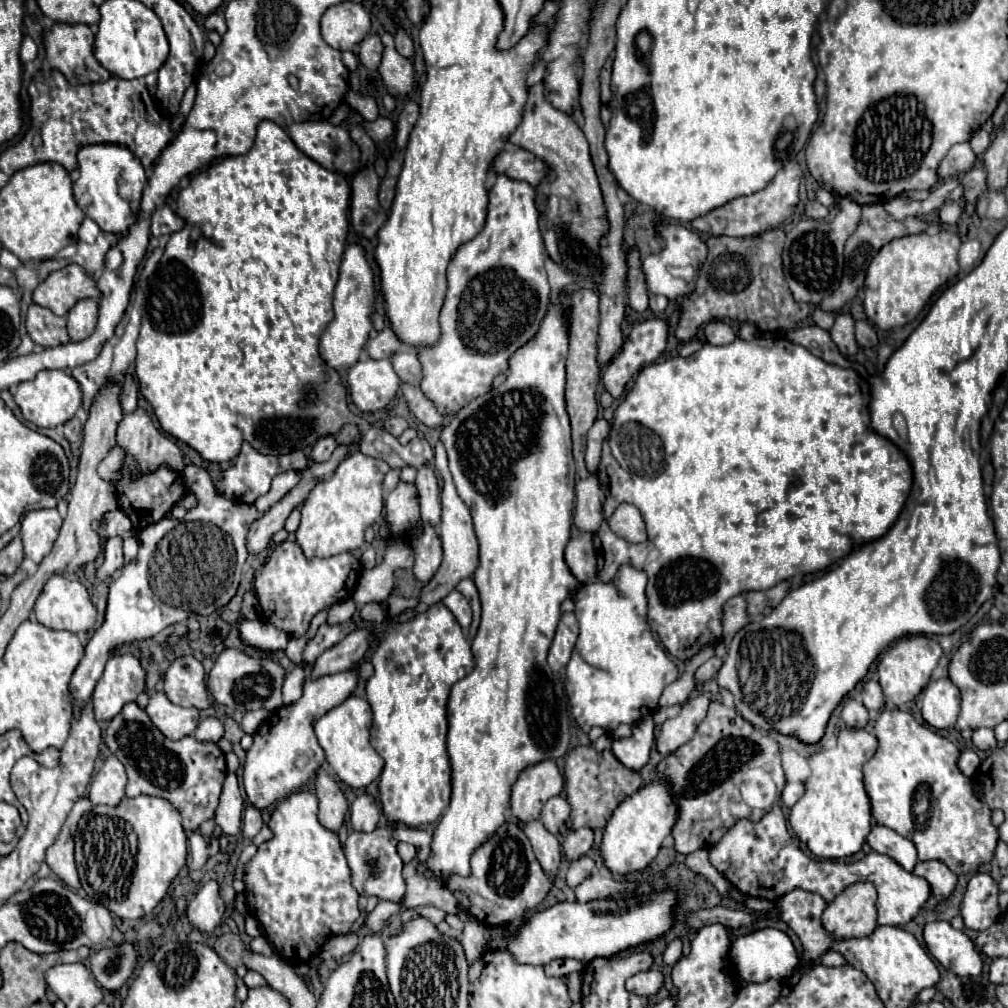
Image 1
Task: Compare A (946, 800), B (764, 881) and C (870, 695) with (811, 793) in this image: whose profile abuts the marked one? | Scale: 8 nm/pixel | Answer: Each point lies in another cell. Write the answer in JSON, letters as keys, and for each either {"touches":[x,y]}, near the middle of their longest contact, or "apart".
{"A":{"touches":[863,775]},"B":{"touches":[832,859]},"C":"apart"}

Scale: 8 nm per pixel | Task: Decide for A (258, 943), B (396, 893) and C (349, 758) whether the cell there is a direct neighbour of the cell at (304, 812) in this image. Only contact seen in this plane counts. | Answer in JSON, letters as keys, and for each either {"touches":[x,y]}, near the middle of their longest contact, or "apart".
{"A":{"touches":[270,943]},"B":{"touches":[349,871]},"C":"apart"}

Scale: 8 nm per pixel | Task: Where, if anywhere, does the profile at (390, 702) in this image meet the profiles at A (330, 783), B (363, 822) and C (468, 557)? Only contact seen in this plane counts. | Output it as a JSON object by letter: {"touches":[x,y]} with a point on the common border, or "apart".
{"A":"apart","B":{"touches":[380,806]},"C":{"touches":[428,607]}}

